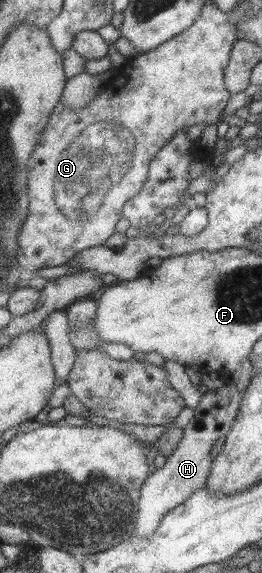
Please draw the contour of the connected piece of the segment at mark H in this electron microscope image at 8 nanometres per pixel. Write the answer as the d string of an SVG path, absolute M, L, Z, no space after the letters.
M234 382L208 390L202 395L177 447L169 454L164 466L156 468L143 482L134 535L151 537L164 514L182 504L193 492L206 487L213 461L210 455L212 446L219 441L218 438L226 438L230 432L238 416L242 397L242 392L238 391Z

